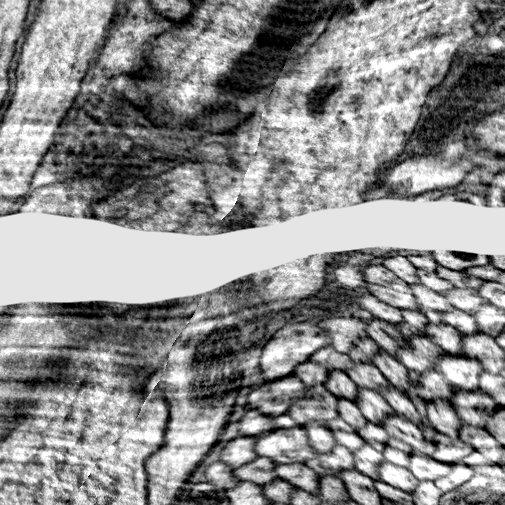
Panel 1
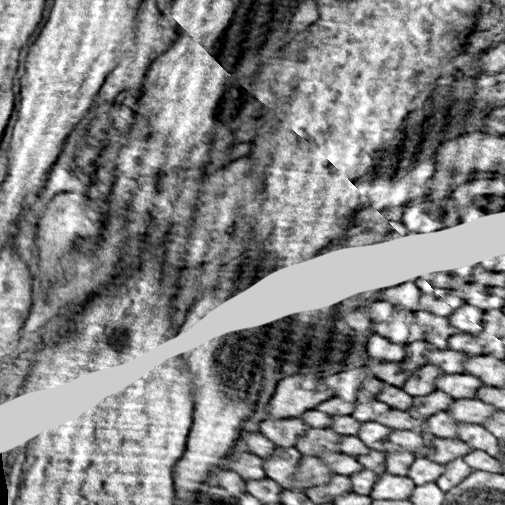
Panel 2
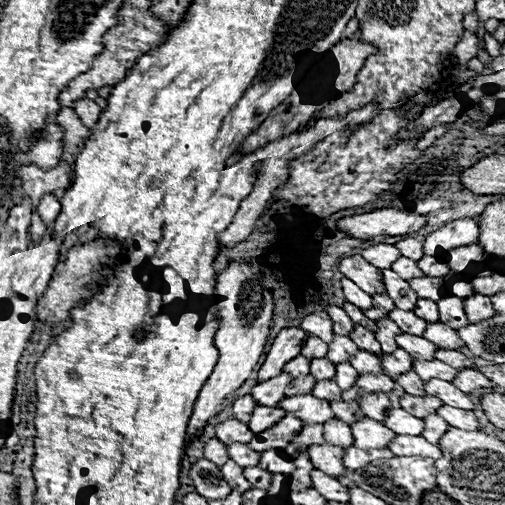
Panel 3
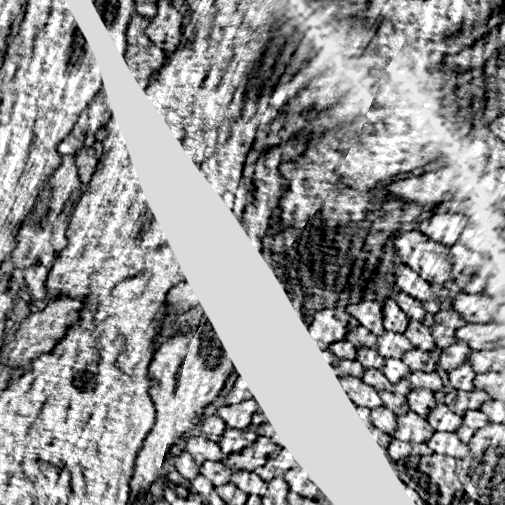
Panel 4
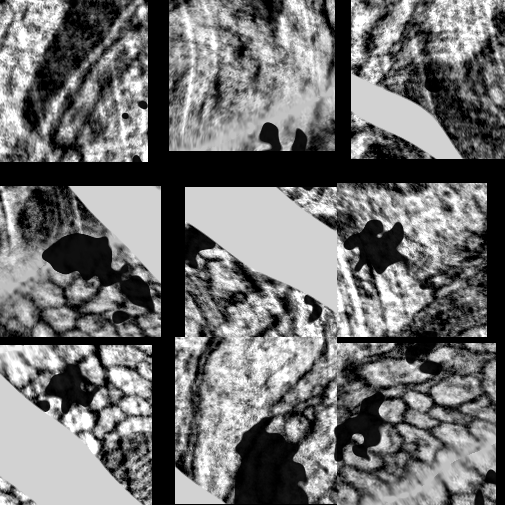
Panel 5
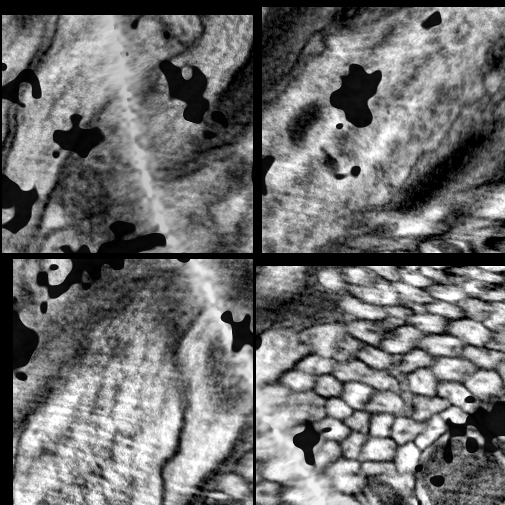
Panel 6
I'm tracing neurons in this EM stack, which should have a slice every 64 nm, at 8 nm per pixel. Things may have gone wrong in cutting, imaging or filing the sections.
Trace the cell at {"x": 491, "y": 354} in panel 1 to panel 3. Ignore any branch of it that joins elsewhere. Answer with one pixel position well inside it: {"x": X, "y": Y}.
{"x": 440, "y": 335}

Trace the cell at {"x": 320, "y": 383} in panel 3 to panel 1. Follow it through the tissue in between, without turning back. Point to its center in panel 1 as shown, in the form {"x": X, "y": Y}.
{"x": 349, "y": 412}

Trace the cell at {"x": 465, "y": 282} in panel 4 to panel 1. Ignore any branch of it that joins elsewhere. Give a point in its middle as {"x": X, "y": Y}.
{"x": 432, "y": 304}

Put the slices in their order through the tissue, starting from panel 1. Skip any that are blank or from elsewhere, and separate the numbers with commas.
1, 6, 2, 5, 4, 3

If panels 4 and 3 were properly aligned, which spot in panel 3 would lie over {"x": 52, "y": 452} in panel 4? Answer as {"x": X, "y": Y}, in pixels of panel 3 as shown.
{"x": 106, "y": 412}

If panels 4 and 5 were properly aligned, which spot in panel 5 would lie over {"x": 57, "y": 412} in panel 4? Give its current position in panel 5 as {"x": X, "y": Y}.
{"x": 234, "y": 41}

